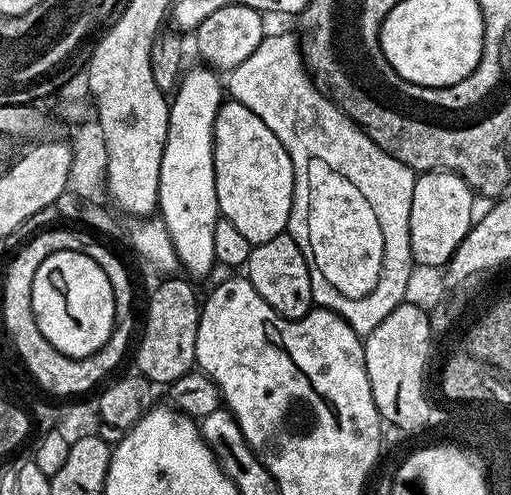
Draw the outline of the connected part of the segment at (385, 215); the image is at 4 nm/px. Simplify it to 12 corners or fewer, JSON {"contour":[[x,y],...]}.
{"contour":[[294,32],[226,74],[281,139],[315,305],[404,304],[415,170],[314,85]]}

